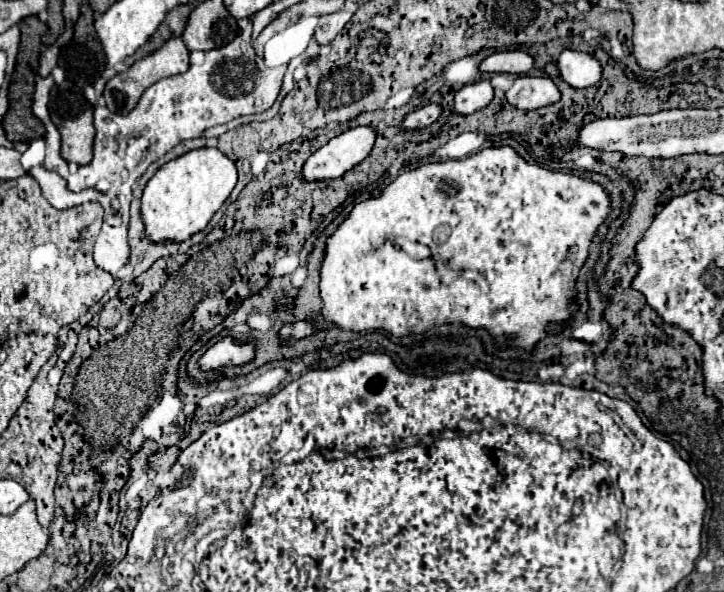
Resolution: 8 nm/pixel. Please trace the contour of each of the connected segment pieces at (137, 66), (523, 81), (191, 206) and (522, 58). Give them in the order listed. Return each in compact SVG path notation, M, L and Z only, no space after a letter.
M171 36L159 50L155 50L149 56L141 58L127 72L117 74L117 76L113 76L107 82L107 86L103 90L103 98L107 102L107 108L115 110L115 112L129 112L135 106L135 102L139 100L139 94L143 94L143 90L147 86L155 84L161 78L167 78L167 76L173 76L173 74L181 74L187 68L189 68L189 50L185 48L185 44L183 44L183 40L179 36Z
M517 76L505 96L515 108L535 110L555 104L561 98L561 92L547 76Z
M195 148L163 164L141 198L143 222L151 240L185 240L203 230L237 184L235 164L219 148Z
M501 50L487 56L479 68L489 74L527 74L533 68L533 58L523 50Z

